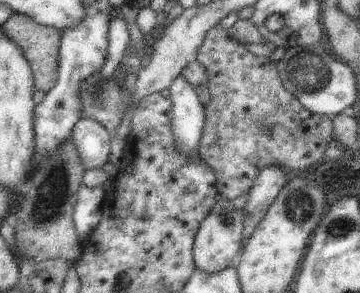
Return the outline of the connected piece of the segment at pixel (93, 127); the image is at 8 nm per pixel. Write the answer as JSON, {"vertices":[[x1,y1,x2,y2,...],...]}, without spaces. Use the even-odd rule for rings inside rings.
{"vertices":[[81,118,72,128,73,142,86,169,99,168,109,160,110,132,95,118]]}

